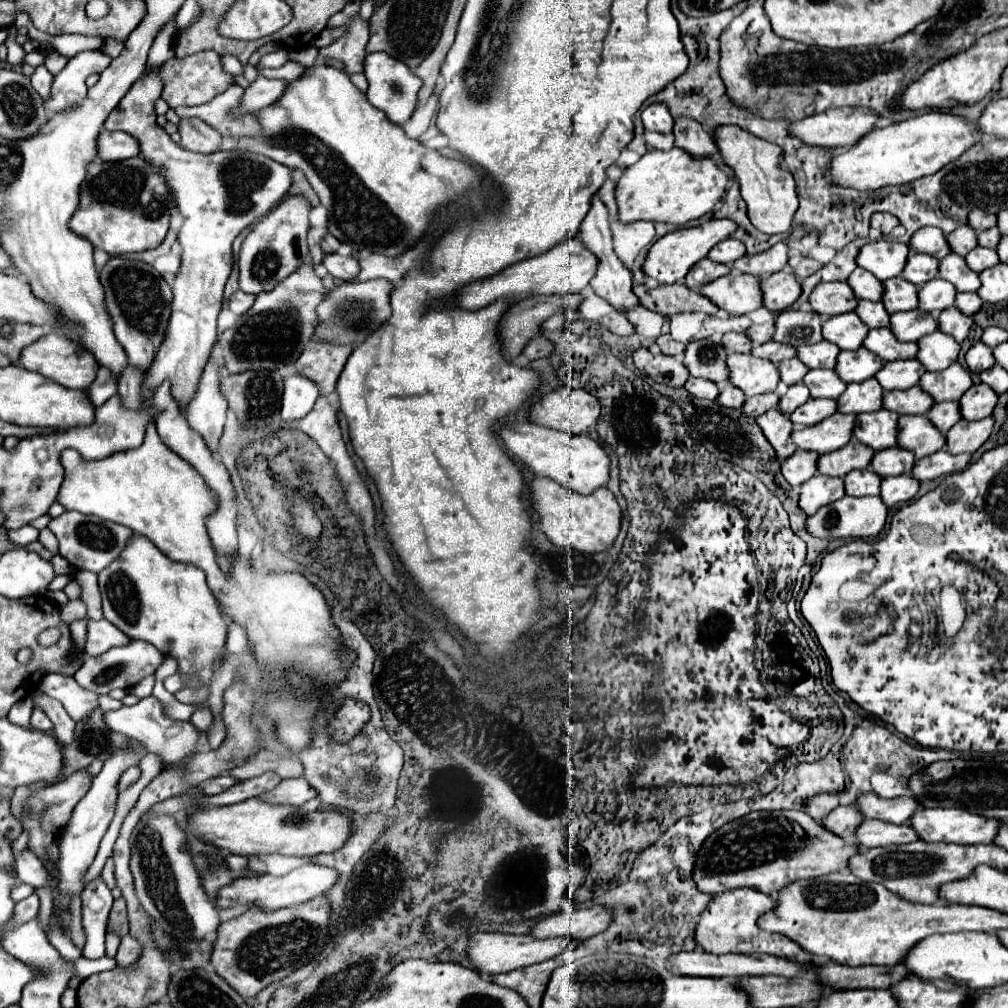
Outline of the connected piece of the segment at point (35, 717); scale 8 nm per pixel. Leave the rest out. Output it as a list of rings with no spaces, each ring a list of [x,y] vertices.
[[[39,707],[33,709],[33,715],[31,715],[31,729],[37,729],[37,731],[51,731],[51,721],[49,721],[49,717],[47,717]]]

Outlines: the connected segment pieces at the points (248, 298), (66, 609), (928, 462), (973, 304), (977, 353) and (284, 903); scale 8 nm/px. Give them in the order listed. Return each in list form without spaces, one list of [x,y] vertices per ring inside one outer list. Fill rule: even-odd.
[[[235,291],[229,299],[229,309],[235,313],[235,315],[243,315],[251,309],[251,305],[255,303],[255,295],[249,295],[249,293],[243,293],[243,291]]]
[[[75,599],[75,601],[69,601],[67,605],[61,607],[61,617],[63,621],[69,625],[77,619],[83,619],[85,617],[85,603],[81,599]]]
[[[945,449],[939,453],[933,453],[931,457],[923,457],[917,459],[915,469],[913,469],[913,477],[919,481],[927,481],[927,479],[937,479],[941,475],[951,475],[955,471],[963,471],[971,461],[969,453],[963,455],[953,455],[947,453]]]
[[[957,293],[955,307],[959,307],[965,315],[975,315],[983,305],[983,299],[977,297],[977,293]]]
[[[977,341],[965,355],[967,365],[973,373],[981,373],[985,369],[991,369],[995,365],[995,357],[993,357],[993,349],[987,347],[985,343]]]
[[[309,863],[309,865],[301,865],[293,871],[289,871],[283,877],[273,877],[273,875],[261,875],[261,877],[239,877],[235,879],[231,885],[223,887],[219,891],[217,897],[217,905],[221,909],[227,907],[235,907],[235,905],[243,905],[243,903],[251,903],[255,907],[261,909],[279,909],[279,907],[293,907],[293,905],[301,905],[311,901],[313,897],[319,897],[323,893],[327,893],[335,883],[339,881],[339,873],[331,867],[325,865],[317,865],[317,863]]]

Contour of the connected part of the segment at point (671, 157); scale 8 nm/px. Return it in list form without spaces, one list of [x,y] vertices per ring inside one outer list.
[[[673,147],[669,151],[649,151],[635,165],[627,167],[617,183],[615,199],[619,221],[633,223],[639,219],[685,225],[711,213],[725,193],[731,175],[725,173],[713,157],[693,157],[687,151]]]

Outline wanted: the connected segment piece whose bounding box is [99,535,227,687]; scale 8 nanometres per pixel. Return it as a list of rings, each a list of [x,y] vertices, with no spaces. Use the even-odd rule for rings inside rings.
[[[131,535],[117,561],[99,573],[99,589],[105,619],[127,637],[149,641],[159,651],[175,657],[179,669],[191,675],[189,687],[199,687],[199,669],[223,655],[227,623],[205,581],[205,573],[195,565],[167,559],[147,537]]]

